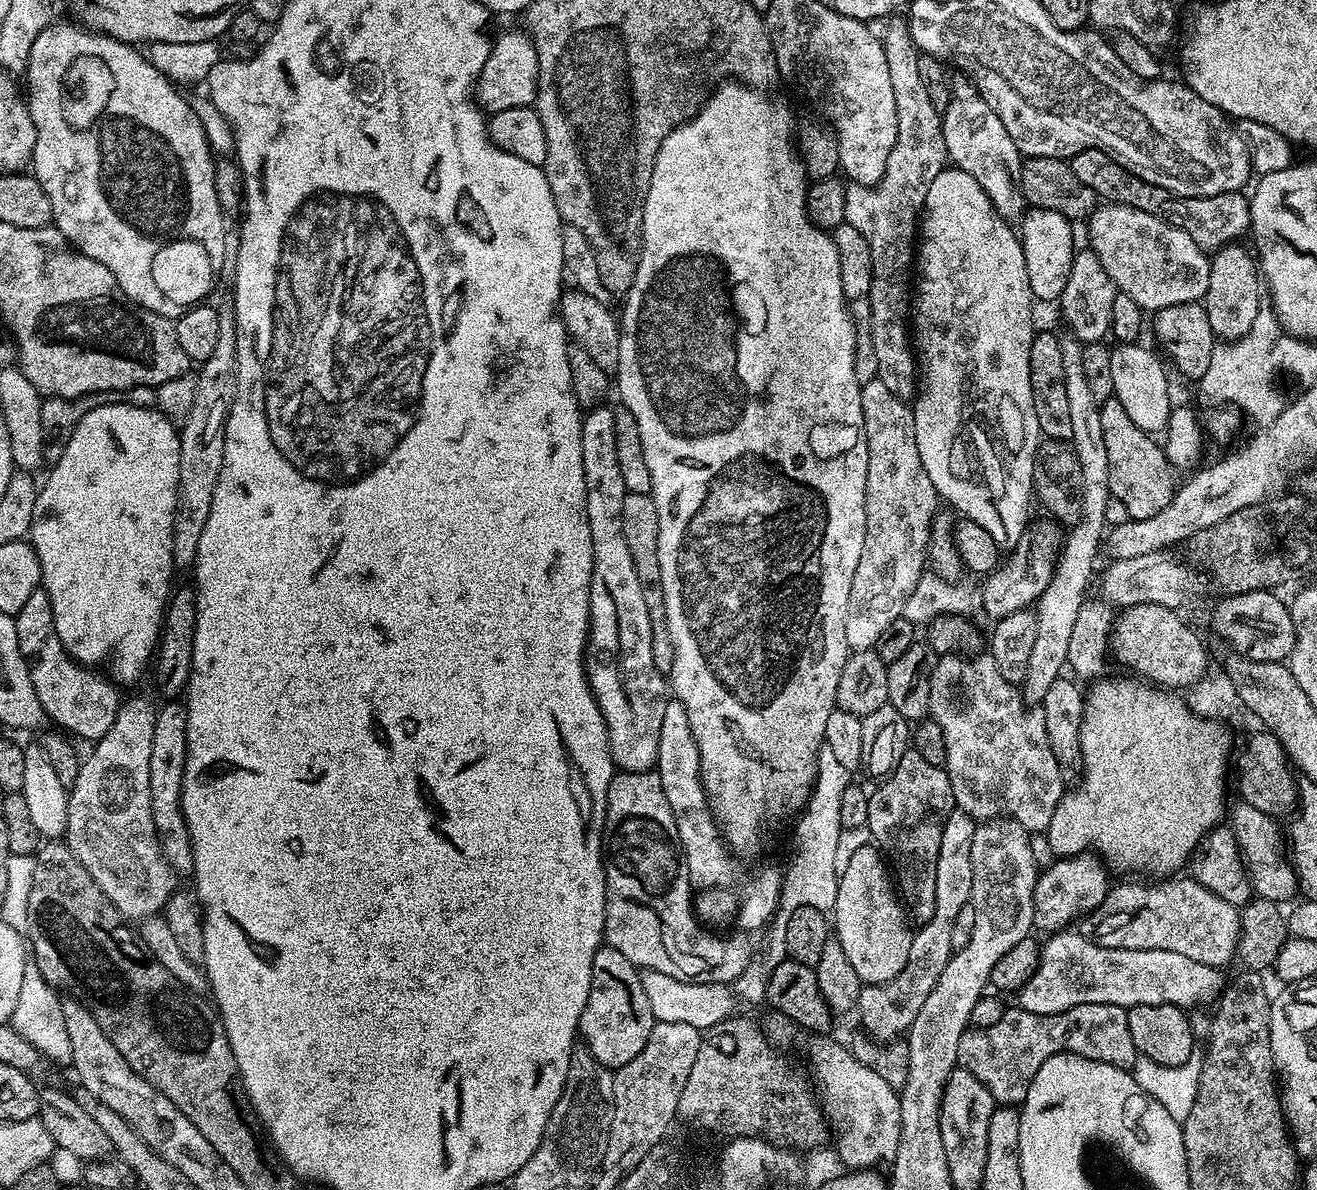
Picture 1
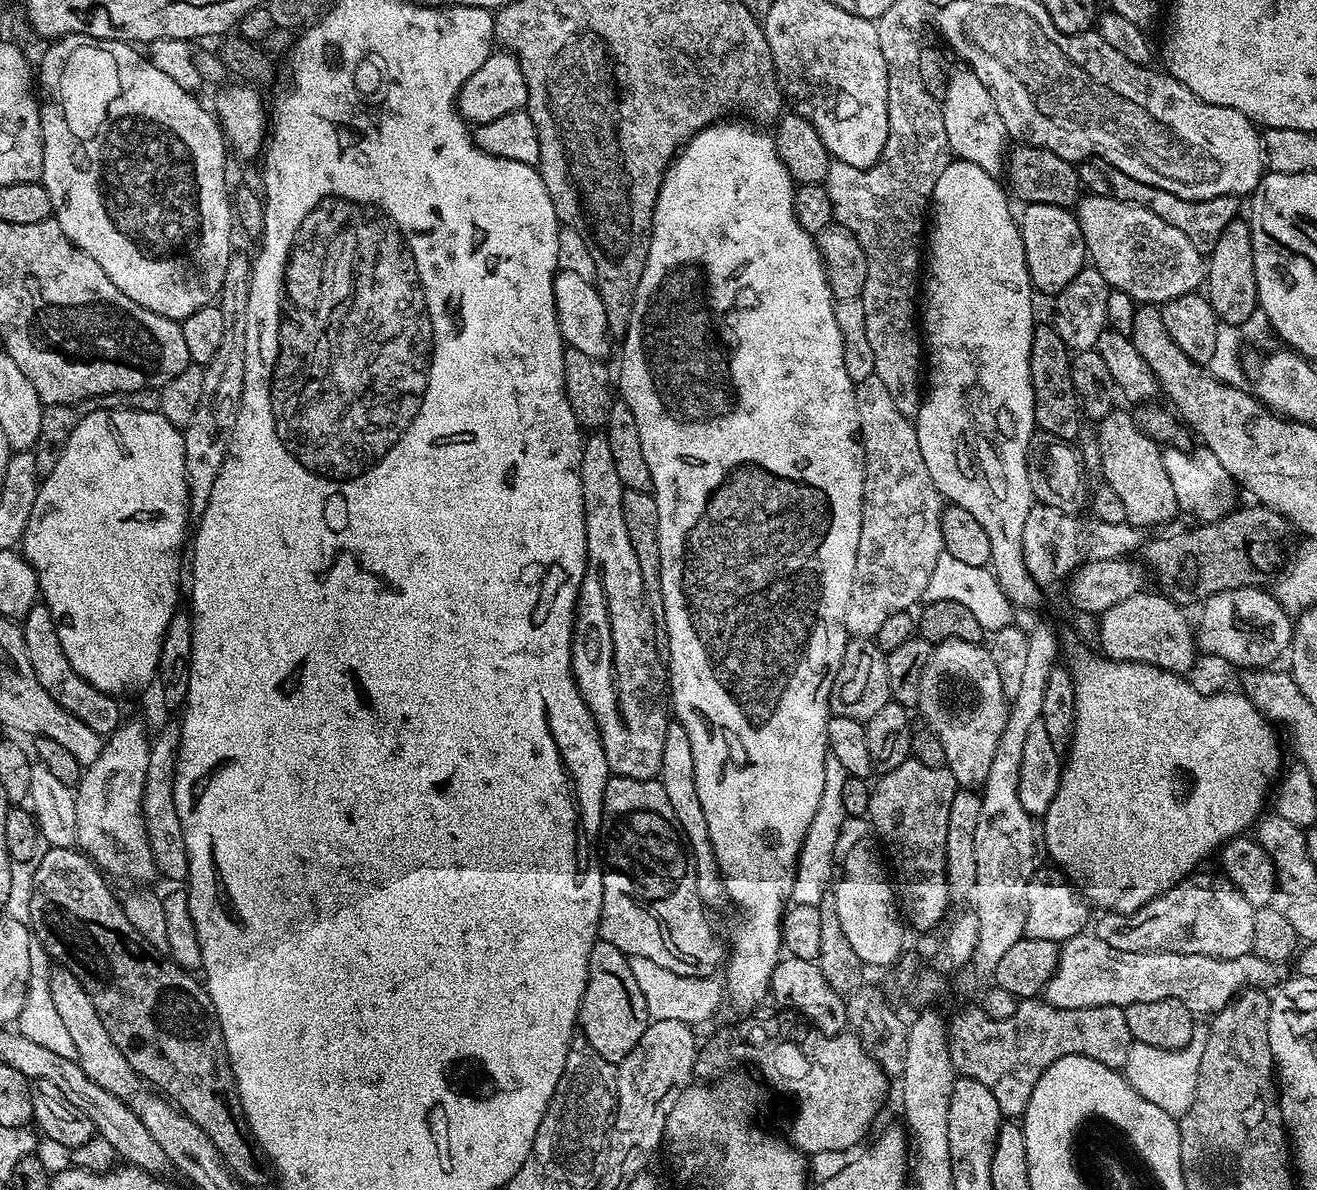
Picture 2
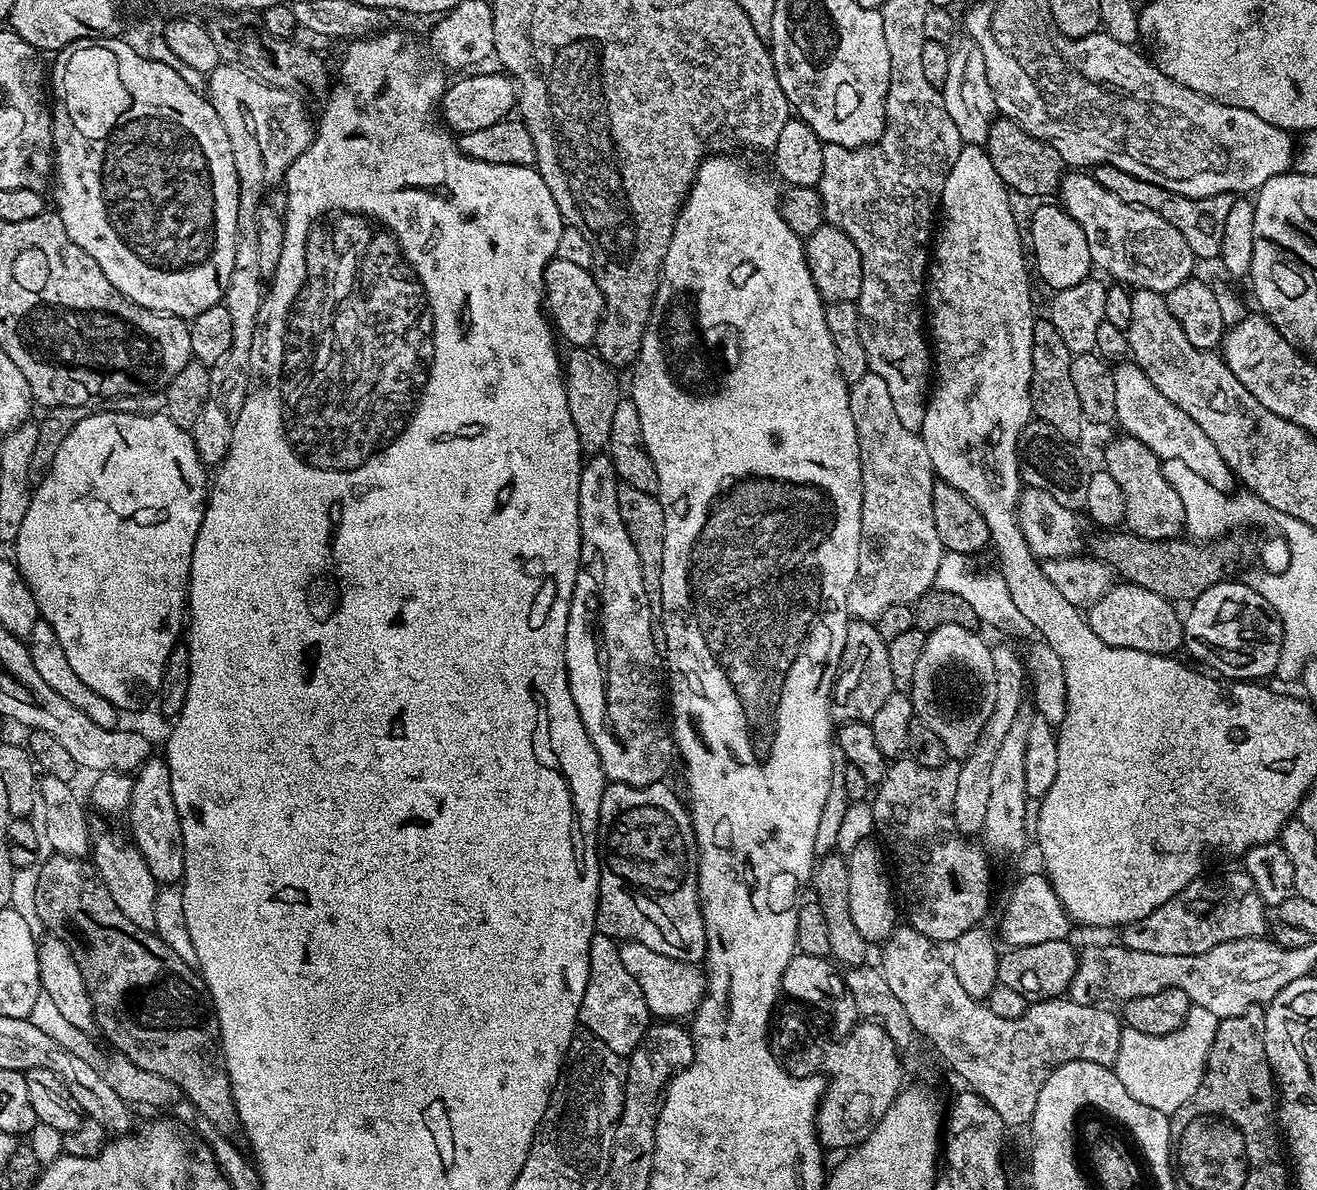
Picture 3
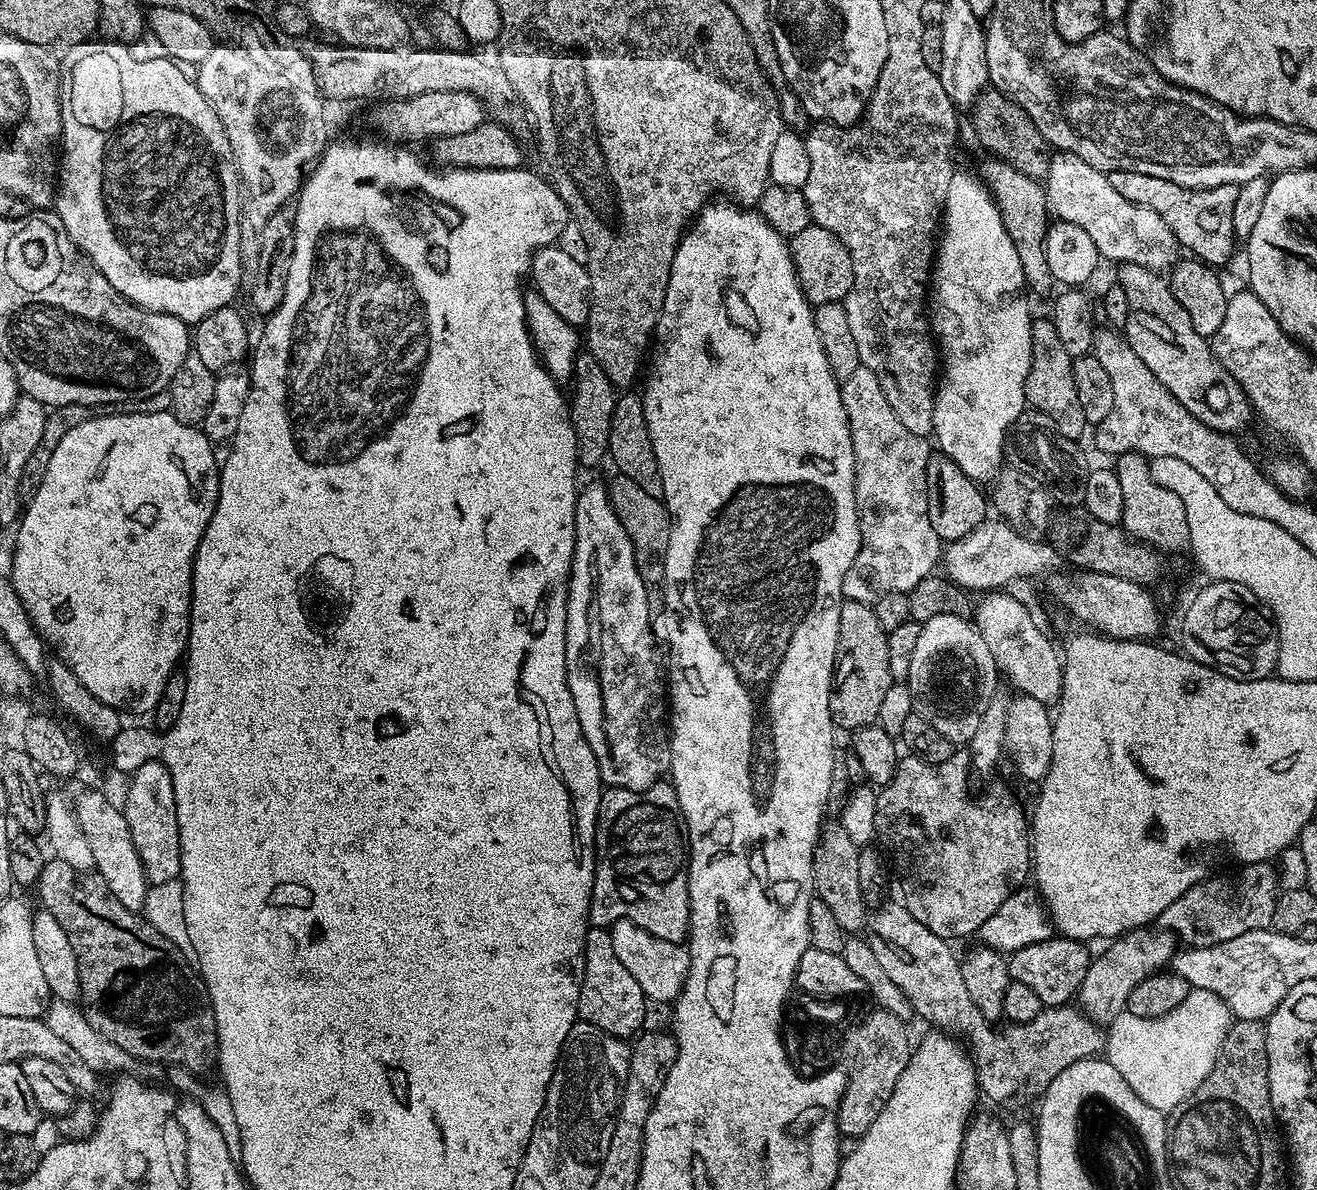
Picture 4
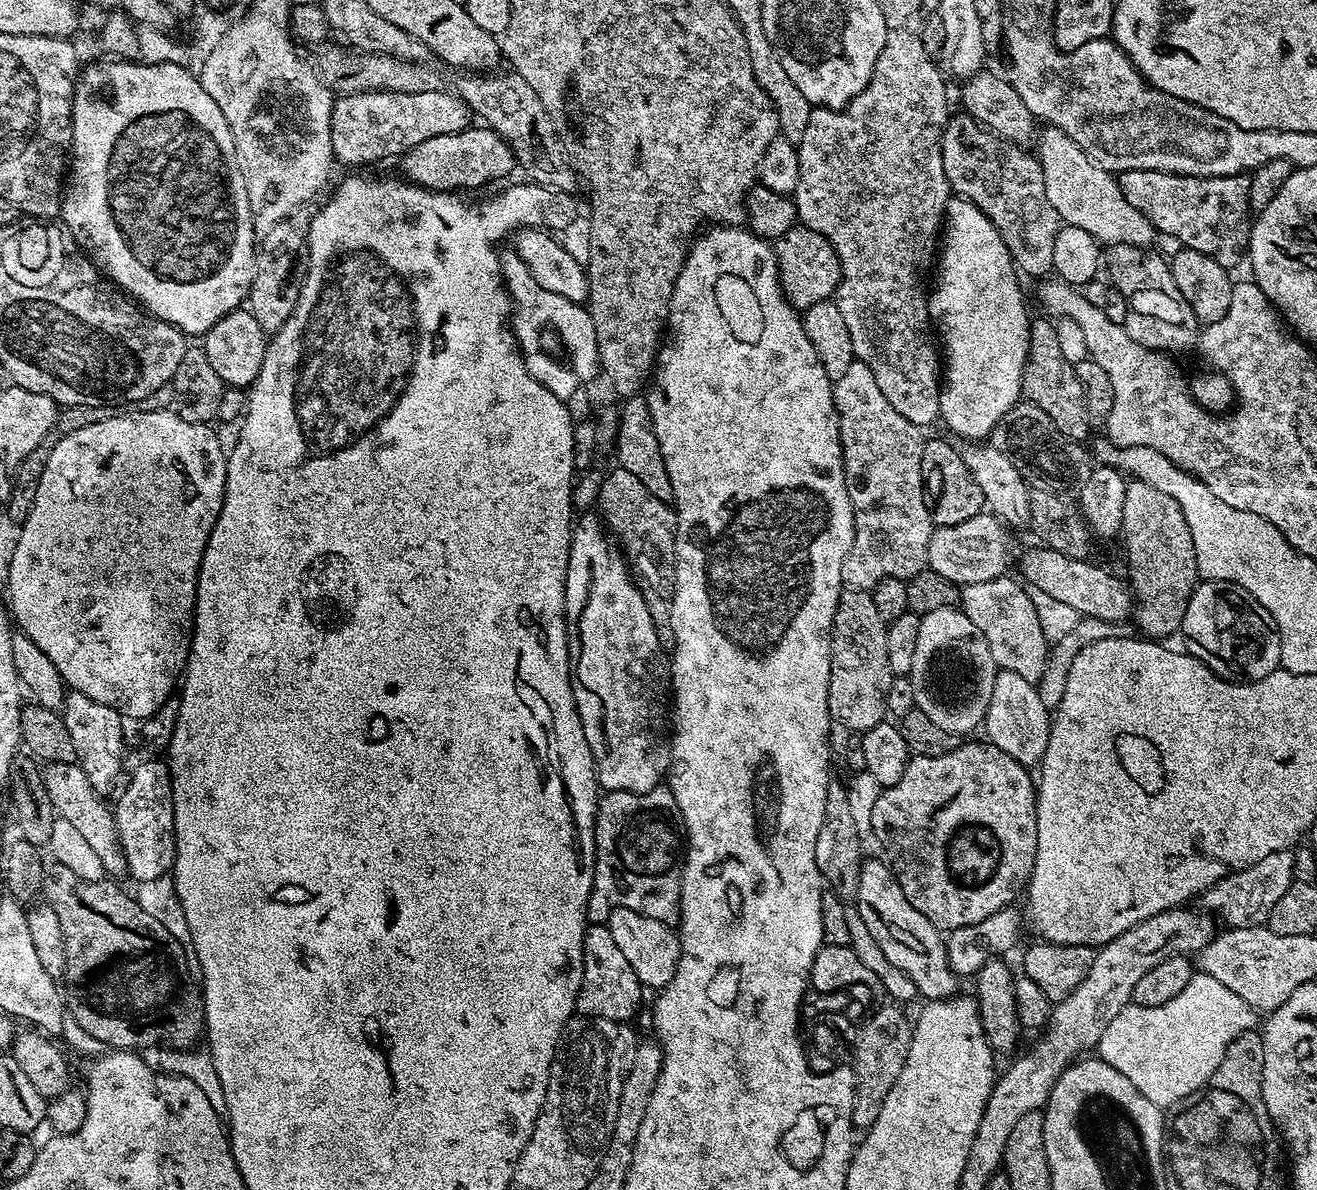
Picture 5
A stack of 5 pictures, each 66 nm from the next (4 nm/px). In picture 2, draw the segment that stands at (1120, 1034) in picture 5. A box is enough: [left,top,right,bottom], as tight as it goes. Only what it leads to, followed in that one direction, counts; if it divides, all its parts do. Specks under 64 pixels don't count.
[1122,1030,1205,1118]

